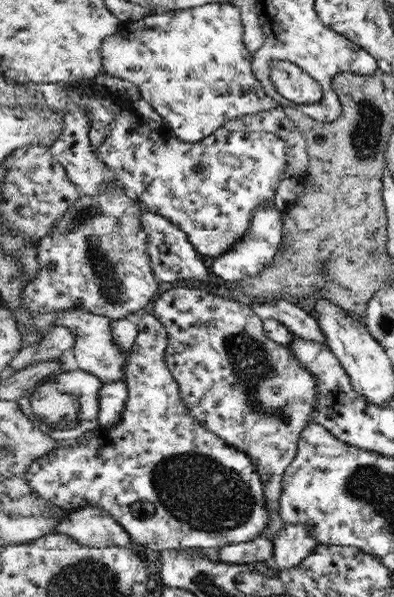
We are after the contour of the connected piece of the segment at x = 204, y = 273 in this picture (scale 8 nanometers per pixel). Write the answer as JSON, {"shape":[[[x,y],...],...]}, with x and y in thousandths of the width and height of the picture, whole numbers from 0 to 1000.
{"shape":[[[376,347],[365,348],[365,372],[381,394],[381,425],[386,442],[401,467],[444,474],[444,471],[505,471],[536,474],[533,437],[490,410],[482,394],[464,387],[426,363],[388,357]]]}

